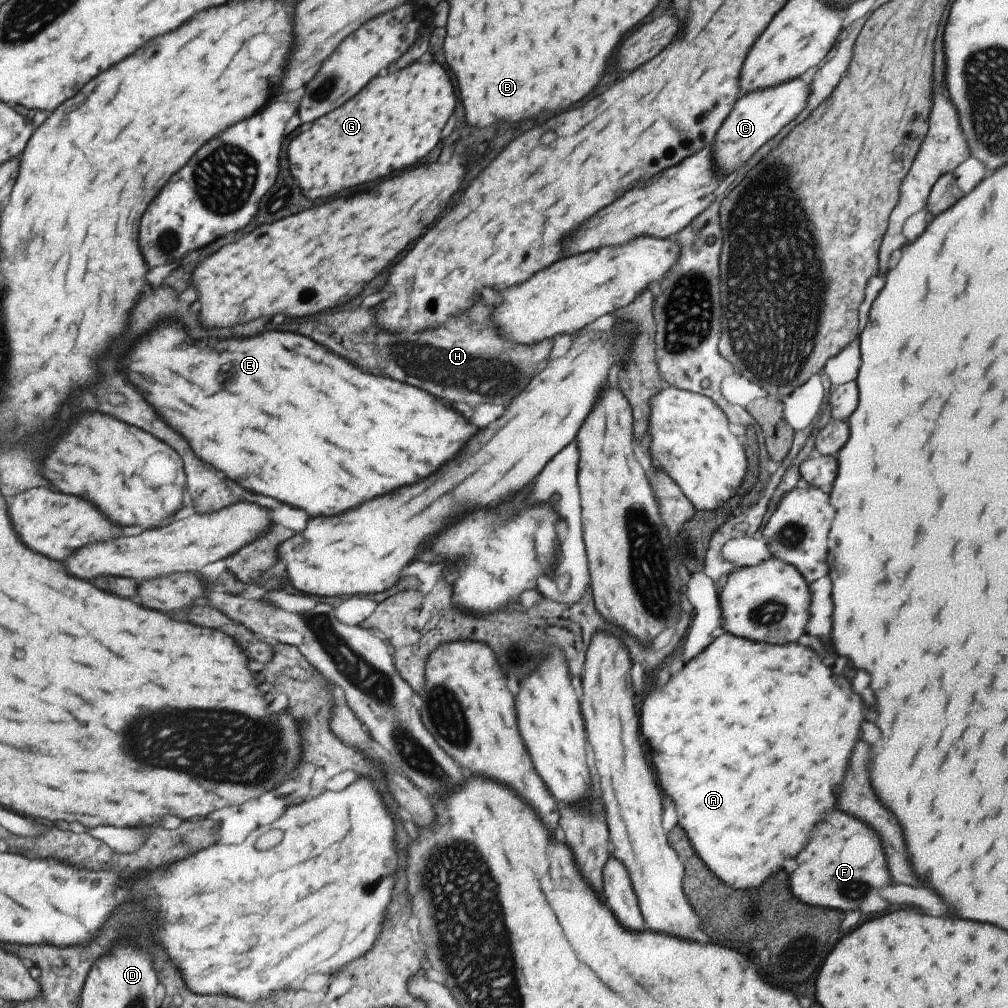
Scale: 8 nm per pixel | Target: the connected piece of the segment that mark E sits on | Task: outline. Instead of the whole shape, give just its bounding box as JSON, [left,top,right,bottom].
[122,320,476,516]

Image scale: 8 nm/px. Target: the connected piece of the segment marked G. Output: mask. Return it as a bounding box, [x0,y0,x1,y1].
[287,62,456,200]

